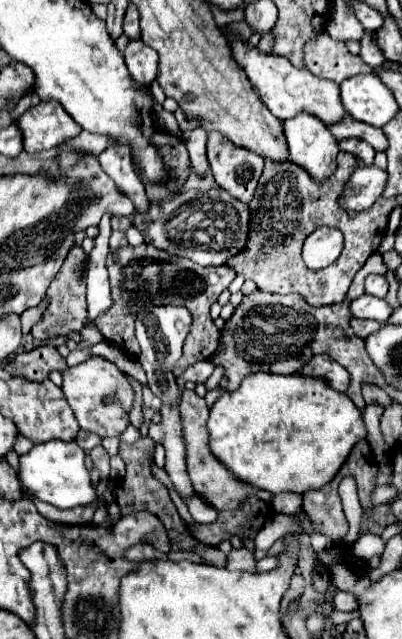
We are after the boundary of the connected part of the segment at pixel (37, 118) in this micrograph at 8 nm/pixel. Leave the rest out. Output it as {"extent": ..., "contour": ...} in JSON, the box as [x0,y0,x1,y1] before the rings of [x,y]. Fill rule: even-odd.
{"extent":[16,101,82,153],"contour":[[[42,101],[30,107],[22,117],[18,117],[16,125],[22,131],[24,151],[28,153],[52,149],[82,131],[80,125],[76,125],[76,121],[56,105],[56,101]]]}

